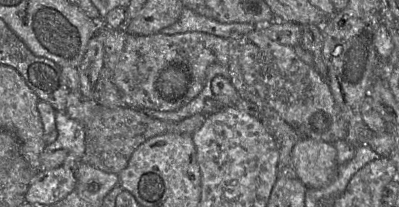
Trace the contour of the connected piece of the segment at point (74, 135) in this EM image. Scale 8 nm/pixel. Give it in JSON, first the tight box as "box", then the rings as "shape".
{"box":[46,111,85,159],"shape":[[[56,111],[57,139],[46,145],[48,151],[65,149],[82,159],[85,154],[85,129],[83,125],[70,118],[66,112]]]}

